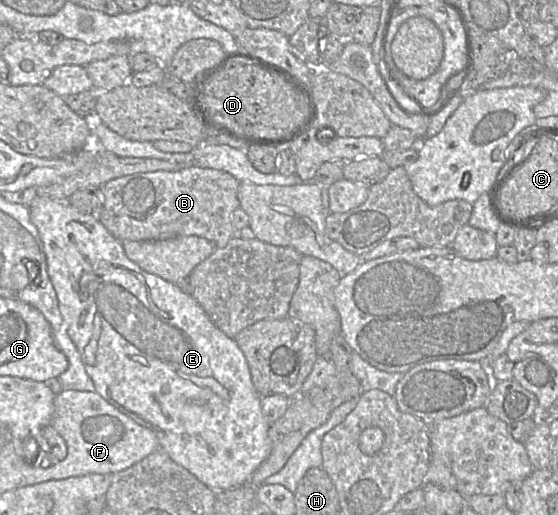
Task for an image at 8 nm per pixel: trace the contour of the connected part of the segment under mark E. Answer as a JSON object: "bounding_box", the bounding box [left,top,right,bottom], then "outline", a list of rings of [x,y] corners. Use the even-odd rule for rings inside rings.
{"bounding_box":[26,196,272,492],"outline":[[[35,196],[26,206],[29,208],[31,222],[37,228],[44,246],[48,275],[56,291],[68,335],[81,354],[85,370],[92,379],[96,392],[137,424],[152,430],[158,439],[160,449],[208,488],[217,492],[247,485],[252,474],[271,453],[272,443],[268,435],[271,424],[263,414],[262,397],[255,390],[248,362],[236,340],[222,332],[199,303],[191,295],[180,290],[176,283],[148,273],[131,261],[126,256],[122,243],[99,221],[80,213],[65,201]]]}

